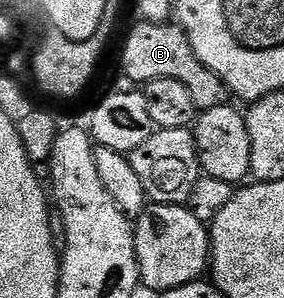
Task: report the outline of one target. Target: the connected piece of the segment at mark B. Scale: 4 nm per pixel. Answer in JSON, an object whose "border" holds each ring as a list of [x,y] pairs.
{"border":[[[173,22],[135,23],[122,47],[122,71],[134,82],[131,84],[145,85],[160,77],[172,77],[172,81],[180,81],[180,85],[185,85],[188,93],[192,93],[192,101],[199,112],[225,107],[231,102],[228,85],[224,85],[224,81],[220,81],[220,77],[216,77],[216,73],[203,65],[196,53],[192,53],[192,45],[181,27]]]}

